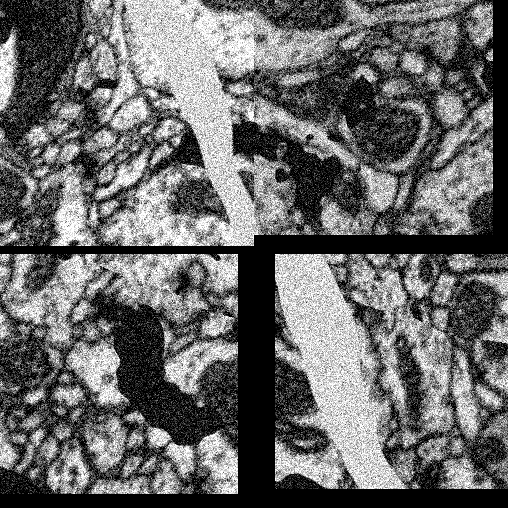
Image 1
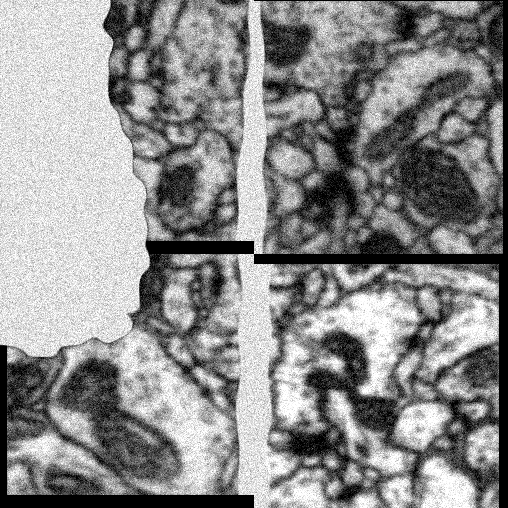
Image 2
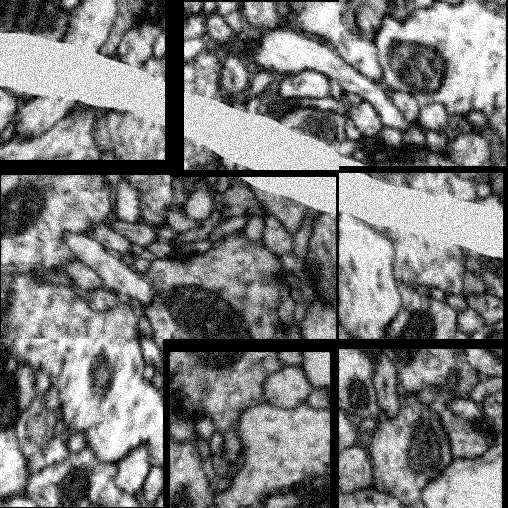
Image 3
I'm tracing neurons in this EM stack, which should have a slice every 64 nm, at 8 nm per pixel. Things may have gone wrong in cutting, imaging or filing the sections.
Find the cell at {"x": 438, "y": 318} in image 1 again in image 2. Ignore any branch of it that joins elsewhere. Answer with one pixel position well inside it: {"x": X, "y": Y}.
{"x": 135, "y": 39}

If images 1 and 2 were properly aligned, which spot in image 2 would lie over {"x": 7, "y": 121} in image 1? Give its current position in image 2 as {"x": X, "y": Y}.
{"x": 399, "y": 247}

